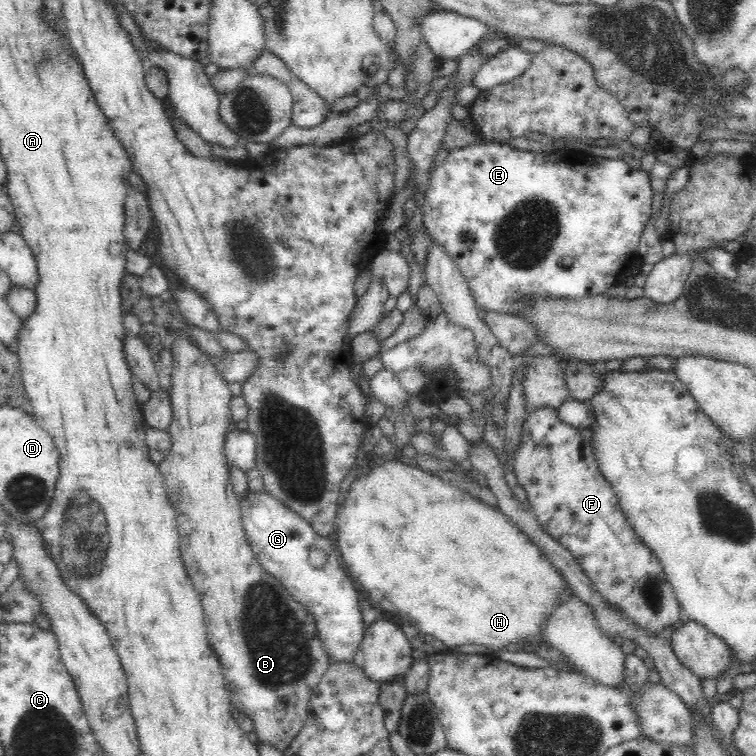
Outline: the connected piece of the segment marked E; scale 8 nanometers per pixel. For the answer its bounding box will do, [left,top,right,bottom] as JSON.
[423,142,655,315]

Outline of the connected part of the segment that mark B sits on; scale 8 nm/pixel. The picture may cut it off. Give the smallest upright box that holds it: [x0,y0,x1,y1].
[157,331,332,754]

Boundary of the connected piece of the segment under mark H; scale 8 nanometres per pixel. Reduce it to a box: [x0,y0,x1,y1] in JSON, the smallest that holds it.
[333,459,570,653]

